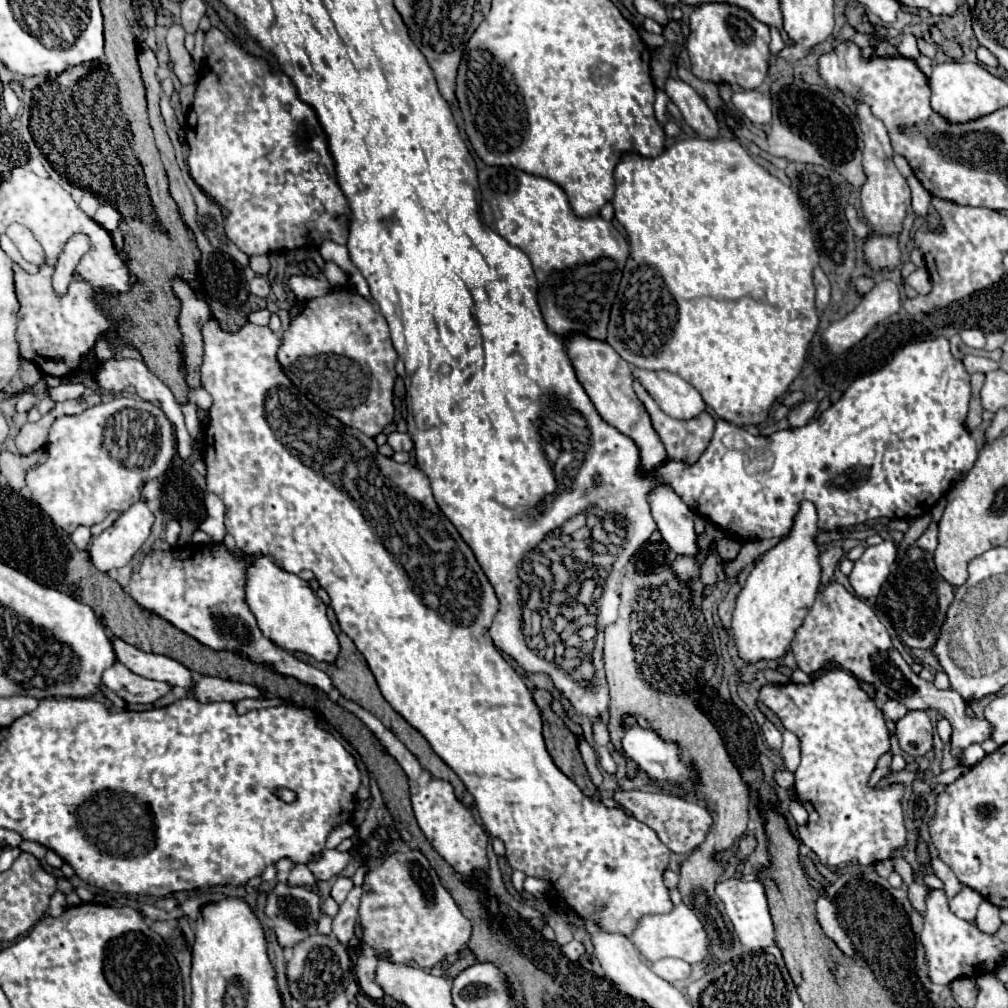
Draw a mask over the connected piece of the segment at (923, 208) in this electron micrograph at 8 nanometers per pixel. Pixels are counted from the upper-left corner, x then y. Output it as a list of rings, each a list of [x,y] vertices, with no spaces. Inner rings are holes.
[[[912,174],[906,178],[908,180],[908,186],[910,186],[910,192],[912,192],[912,212],[916,216],[926,216],[928,212],[928,206],[930,206],[930,192],[920,184],[920,180]]]

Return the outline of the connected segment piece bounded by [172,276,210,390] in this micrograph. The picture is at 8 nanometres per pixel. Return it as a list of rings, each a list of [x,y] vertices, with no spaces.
[[[176,276],[172,284],[174,296],[180,300],[178,326],[182,332],[182,354],[184,354],[184,370],[186,384],[190,390],[200,386],[200,364],[202,364],[202,336],[200,326],[210,318],[210,304],[198,296],[184,278]]]

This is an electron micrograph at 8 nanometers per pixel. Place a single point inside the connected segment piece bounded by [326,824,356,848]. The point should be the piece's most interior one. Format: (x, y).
(345, 831)

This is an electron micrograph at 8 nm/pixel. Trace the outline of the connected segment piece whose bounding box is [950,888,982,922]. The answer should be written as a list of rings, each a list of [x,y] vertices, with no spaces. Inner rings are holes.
[[[964,888],[958,896],[954,896],[950,900],[950,910],[958,918],[972,922],[972,900],[982,900],[982,896],[978,896],[978,892],[974,892],[972,888]]]

